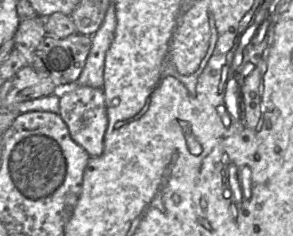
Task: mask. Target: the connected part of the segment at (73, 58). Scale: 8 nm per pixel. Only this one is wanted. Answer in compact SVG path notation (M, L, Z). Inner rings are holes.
M77 32L62 39L46 34L35 51L34 62L31 67L40 75L51 79L56 86L76 84L76 80L85 66L91 45L92 40L90 36Z

